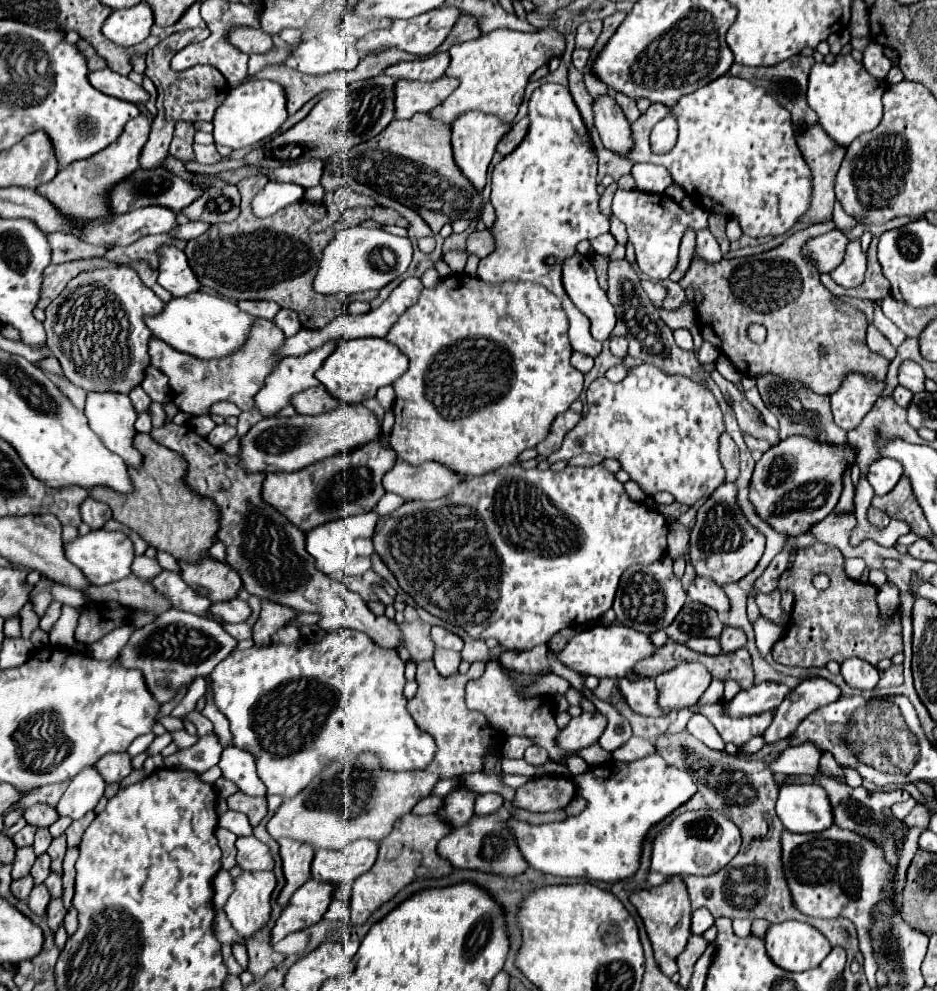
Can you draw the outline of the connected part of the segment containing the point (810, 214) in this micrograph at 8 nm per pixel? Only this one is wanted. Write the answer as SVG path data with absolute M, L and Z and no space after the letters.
M811 126L809 130L805 130L803 134L797 134L797 146L811 170L813 176L813 184L811 184L811 206L807 210L807 214L803 214L801 222L807 224L815 224L815 222L825 222L831 220L831 212L833 212L833 204L835 204L835 192L833 192L833 184L835 184L835 176L839 172L839 166L843 162L845 156L845 148L835 144L835 140L829 138L829 134L821 128L821 126Z

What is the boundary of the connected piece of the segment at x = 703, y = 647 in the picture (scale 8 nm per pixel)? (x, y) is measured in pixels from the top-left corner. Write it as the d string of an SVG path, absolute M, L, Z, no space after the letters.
M691 638L687 642L687 648L695 650L699 654L711 654L711 656L717 656L721 652L719 640L715 640L715 638Z

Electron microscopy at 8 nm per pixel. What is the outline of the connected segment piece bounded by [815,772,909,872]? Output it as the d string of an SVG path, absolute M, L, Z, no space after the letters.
M817 772L815 778L819 778L821 786L823 786L823 788L827 790L827 794L829 794L829 800L831 800L831 806L833 806L833 814L835 814L835 824L841 826L841 828L853 830L853 832L857 832L857 834L861 834L861 836L873 838L873 840L885 840L887 860L889 860L889 864L891 864L891 868L893 868L893 872L895 872L899 852L897 852L897 848L893 846L893 842L887 840L885 834L881 832L881 830L883 830L883 820L885 820L883 808L889 808L889 806L895 804L897 800L907 800L909 794L907 794L905 790L873 792L873 794L871 794L871 792L867 792L863 786L861 786L861 788L851 788L851 786L847 786L847 784L843 784L843 782L837 782L837 780L833 780L833 778L827 778L827 776L821 774L821 772Z

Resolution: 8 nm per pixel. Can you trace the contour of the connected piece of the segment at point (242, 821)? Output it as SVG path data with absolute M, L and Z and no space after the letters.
M225 812L221 818L219 818L219 826L221 828L227 828L229 832L233 832L235 836L251 836L251 832L253 832L253 828L251 828L251 824L247 822L247 816L243 816L243 814L239 814L239 812Z

